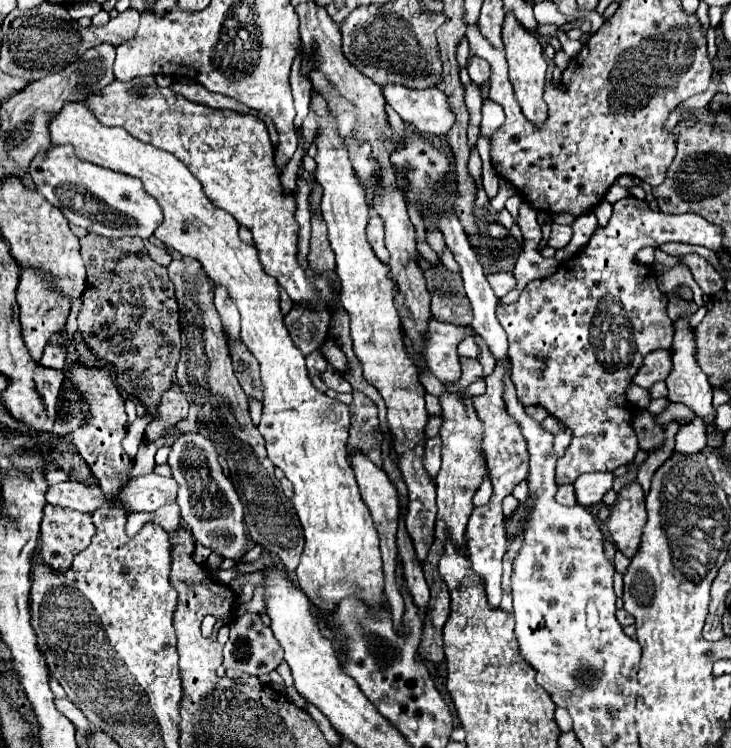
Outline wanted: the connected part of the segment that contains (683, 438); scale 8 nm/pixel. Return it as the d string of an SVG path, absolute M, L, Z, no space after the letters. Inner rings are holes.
M694 418L692 424L688 426L682 426L676 434L676 448L678 452L684 452L684 454L698 454L704 450L706 446L706 434L704 434L706 426L700 418Z

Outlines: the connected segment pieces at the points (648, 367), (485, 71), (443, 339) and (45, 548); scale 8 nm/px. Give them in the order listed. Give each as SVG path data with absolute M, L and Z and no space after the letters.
M654 350L652 354L646 356L646 360L642 362L642 368L638 368L638 372L634 374L632 384L640 386L640 388L650 388L654 382L666 380L670 370L672 370L670 352L668 350Z
M470 56L468 58L468 76L472 78L472 82L482 86L490 78L490 64L484 58Z
M430 318L426 336L422 342L422 356L428 364L428 370L440 382L456 382L460 376L460 362L456 346L466 334L466 326L444 324Z
M44 506L44 518L40 524L40 560L46 562L52 570L68 570L74 556L88 548L92 536L96 534L96 526L90 514L82 514L76 510L66 510L58 506Z

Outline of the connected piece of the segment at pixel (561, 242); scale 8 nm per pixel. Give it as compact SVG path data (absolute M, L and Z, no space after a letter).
M552 224L552 232L550 232L550 238L548 238L548 246L556 248L556 250L564 250L570 240L572 240L572 228L570 226Z

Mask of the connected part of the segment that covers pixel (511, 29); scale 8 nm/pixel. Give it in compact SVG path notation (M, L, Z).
M506 14L504 28L502 28L502 42L504 42L506 60L508 60L510 82L514 86L514 96L516 96L526 120L530 120L534 126L540 128L546 122L546 118L548 118L548 106L546 106L546 102L542 98L548 64L544 60L542 46L540 46L540 42L536 40L536 36L532 32L522 28L522 24L514 18L514 14Z

